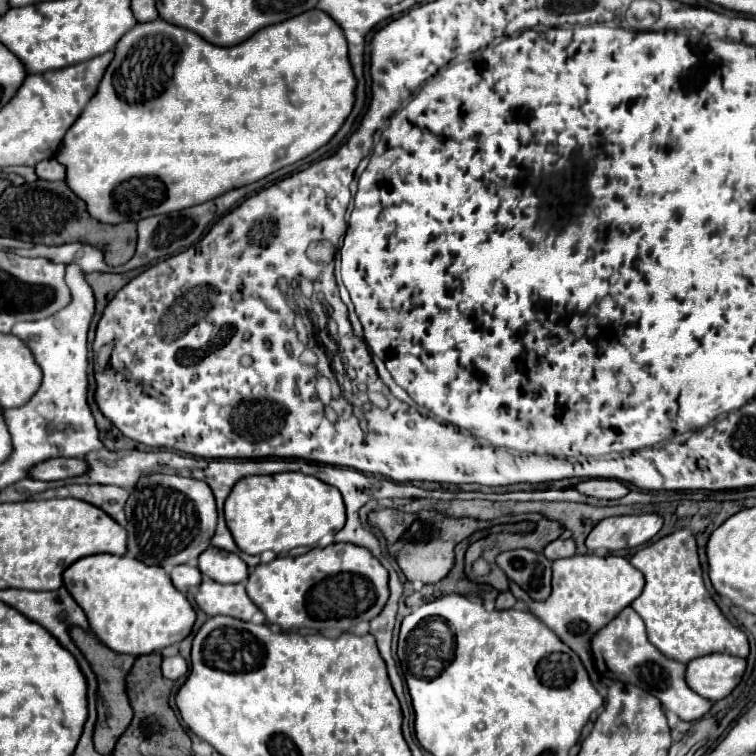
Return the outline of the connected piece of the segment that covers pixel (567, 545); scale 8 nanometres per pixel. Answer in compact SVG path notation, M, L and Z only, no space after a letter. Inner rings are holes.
M558 539L554 543L550 543L544 548L543 551L546 558L550 561L555 561L560 558L572 557L576 553L576 547L574 547L574 539Z

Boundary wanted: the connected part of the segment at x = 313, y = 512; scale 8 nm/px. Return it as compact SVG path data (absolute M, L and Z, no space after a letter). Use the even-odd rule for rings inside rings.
M276 473L240 479L230 493L230 499L226 499L224 515L236 545L248 555L262 555L264 551L274 551L276 555L280 555L288 553L294 547L314 547L324 535L340 531L346 523L346 507L340 491L304 473Z

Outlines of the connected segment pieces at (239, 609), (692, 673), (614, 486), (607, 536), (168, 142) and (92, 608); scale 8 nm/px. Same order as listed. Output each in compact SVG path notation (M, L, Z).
M204 577L200 591L196 593L198 607L208 615L230 615L242 621L250 621L258 607L246 593L246 583L222 585L208 577Z
M712 653L708 657L692 659L686 665L686 683L700 697L714 703L732 693L732 689L740 683L744 669L744 659Z
M588 479L588 481L580 481L576 485L576 489L588 497L596 497L596 499L620 499L624 497L630 489L622 483L622 481L614 481L614 479Z
M656 513L608 517L592 529L586 539L586 545L588 549L606 547L608 551L638 547L642 543L648 543L660 529L662 517Z
M310 9L302 15L296 15L294 19L286 19L282 23L264 27L262 31L254 33L250 39L246 39L240 45L234 47L218 47L196 33L176 27L164 19L156 19L150 23L138 23L134 25L116 45L116 55L110 67L104 73L104 83L98 87L98 95L90 99L86 105L86 111L76 119L74 127L64 135L62 147L56 155L58 161L66 167L66 181L70 189L86 201L90 215L94 219L104 223L122 223L122 221L140 221L150 215L162 215L170 211L180 211L182 207L192 207L194 203L204 203L206 199L214 199L214 195L222 195L234 187L242 187L248 183L254 183L280 167L292 165L322 145L326 145L338 129L344 125L348 115L354 109L356 101L356 77L348 61L348 43L344 37L342 27L324 11Z
M92 555L78 559L64 571L64 585L84 609L90 629L106 647L134 657L162 651L184 641L194 627L196 611L172 585L162 567L148 567L138 559L116 555Z

